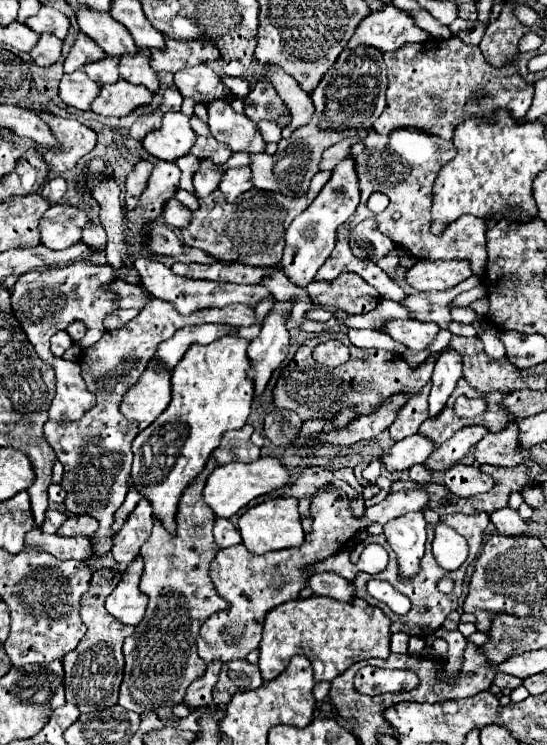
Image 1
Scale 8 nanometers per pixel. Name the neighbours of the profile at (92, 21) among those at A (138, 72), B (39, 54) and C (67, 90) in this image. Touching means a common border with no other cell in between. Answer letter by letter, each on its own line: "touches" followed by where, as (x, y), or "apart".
A: touches (128, 54)
B: apart
C: apart

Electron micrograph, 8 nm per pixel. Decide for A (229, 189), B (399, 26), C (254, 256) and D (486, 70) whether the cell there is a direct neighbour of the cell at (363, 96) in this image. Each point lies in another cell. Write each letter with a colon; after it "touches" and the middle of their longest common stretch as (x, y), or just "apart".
A: touches (251, 176)
B: touches (365, 44)
C: touches (285, 193)
D: touches (385, 91)

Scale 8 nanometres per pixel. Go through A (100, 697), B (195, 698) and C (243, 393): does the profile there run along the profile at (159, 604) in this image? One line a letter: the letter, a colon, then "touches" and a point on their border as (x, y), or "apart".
A: touches (124, 664)
B: touches (194, 680)
C: touches (192, 480)

